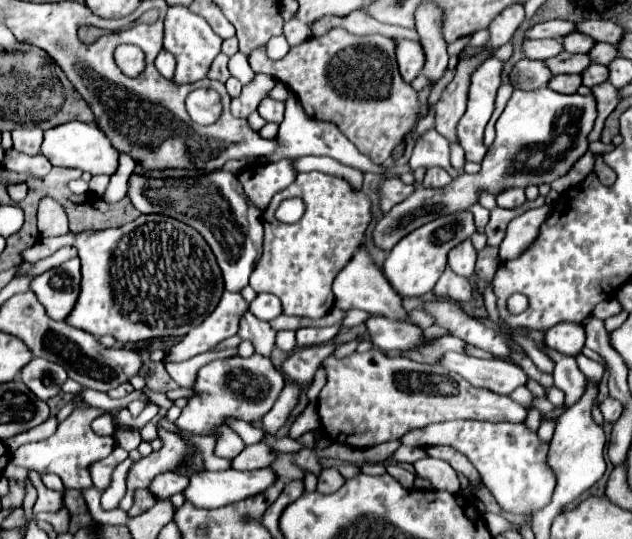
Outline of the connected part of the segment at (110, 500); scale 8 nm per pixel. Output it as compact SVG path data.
M128 457L114 469L112 481L110 481L108 489L104 489L104 493L102 493L102 507L104 509L116 509L118 507L118 501L122 499L122 495L126 491L126 471L130 471L132 463L134 461Z

